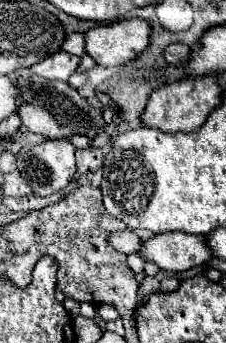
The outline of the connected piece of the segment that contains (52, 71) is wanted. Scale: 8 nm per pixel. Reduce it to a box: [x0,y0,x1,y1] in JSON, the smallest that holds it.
[30,50,80,80]

